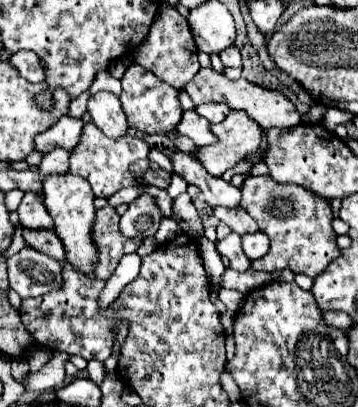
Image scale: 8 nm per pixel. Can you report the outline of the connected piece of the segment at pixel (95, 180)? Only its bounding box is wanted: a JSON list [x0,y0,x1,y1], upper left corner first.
[71,123,171,197]

